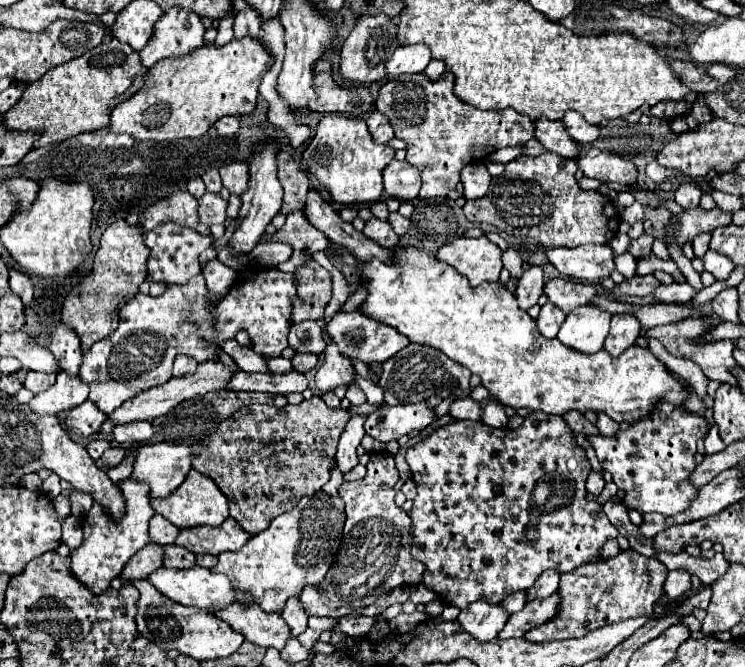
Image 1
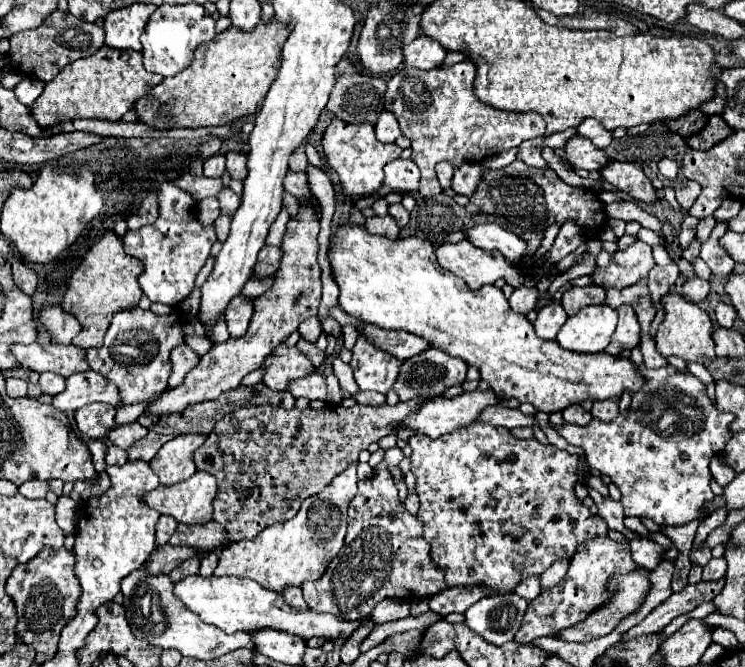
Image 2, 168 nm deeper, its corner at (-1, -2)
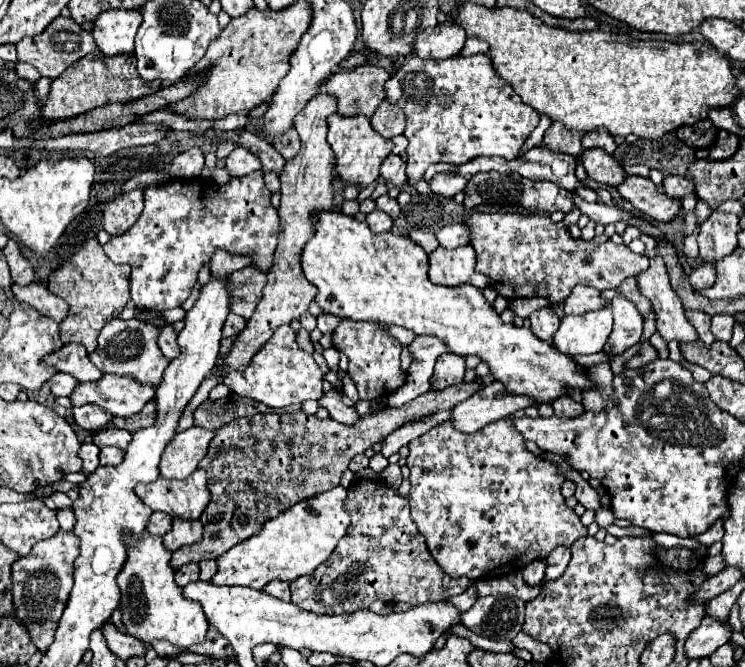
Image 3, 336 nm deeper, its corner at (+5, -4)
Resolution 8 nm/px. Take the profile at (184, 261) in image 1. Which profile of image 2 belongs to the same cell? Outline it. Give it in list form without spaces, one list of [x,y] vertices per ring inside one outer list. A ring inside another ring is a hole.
[[[161,184],[157,188],[157,202],[159,218],[139,230],[127,230],[123,236],[123,250],[143,262],[143,272],[139,276],[143,294],[151,302],[177,306],[191,294],[195,276],[209,258],[211,246],[215,244],[215,228],[199,224],[195,198],[175,184]]]

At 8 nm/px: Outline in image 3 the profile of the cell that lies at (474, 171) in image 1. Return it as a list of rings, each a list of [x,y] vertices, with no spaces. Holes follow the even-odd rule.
[[[453,172],[451,174],[437,174],[429,182],[431,190],[435,194],[439,194],[439,196],[445,196],[445,198],[451,198],[451,196],[463,192],[465,184],[467,184],[467,180],[463,176],[459,176],[459,174],[453,174]]]

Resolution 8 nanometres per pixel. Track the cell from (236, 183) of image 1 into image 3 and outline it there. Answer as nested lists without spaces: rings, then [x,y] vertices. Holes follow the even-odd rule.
[[[237,146],[225,160],[225,168],[229,172],[229,176],[247,176],[255,170],[261,168],[261,162],[257,160],[257,156],[253,156],[247,148]]]

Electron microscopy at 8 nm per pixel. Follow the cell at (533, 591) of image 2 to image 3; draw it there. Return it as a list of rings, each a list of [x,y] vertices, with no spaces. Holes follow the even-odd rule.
[[[535,560],[531,564],[527,564],[523,568],[523,580],[529,584],[529,586],[537,586],[543,582],[543,576],[545,576],[545,560]]]

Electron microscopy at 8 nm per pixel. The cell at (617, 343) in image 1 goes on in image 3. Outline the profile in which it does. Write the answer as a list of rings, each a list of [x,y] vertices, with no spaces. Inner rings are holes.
[[[615,298],[611,302],[611,310],[613,310],[613,316],[615,316],[615,324],[613,324],[613,332],[611,332],[603,350],[609,356],[615,356],[615,354],[621,354],[627,348],[635,346],[641,340],[643,316],[625,298]]]

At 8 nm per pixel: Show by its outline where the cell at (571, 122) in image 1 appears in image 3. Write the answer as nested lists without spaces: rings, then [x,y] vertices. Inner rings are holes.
[[[605,128],[585,132],[585,136],[581,140],[583,140],[583,148],[601,148],[607,154],[613,154],[613,150],[617,148],[613,142],[613,136]]]

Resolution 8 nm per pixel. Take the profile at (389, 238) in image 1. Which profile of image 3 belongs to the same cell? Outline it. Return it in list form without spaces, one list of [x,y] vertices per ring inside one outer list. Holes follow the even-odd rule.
[[[373,210],[371,214],[367,214],[367,224],[369,224],[369,228],[371,228],[373,232],[389,232],[393,220],[391,220],[385,212]]]

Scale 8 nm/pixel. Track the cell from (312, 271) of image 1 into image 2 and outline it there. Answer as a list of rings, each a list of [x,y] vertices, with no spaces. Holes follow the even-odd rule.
[[[311,194],[307,204],[299,204],[299,214],[287,222],[287,230],[281,242],[281,260],[279,270],[275,272],[273,286],[255,298],[255,314],[251,318],[249,330],[241,338],[229,338],[229,342],[215,344],[201,362],[191,370],[183,384],[163,392],[147,410],[153,414],[173,414],[185,410],[191,404],[203,400],[215,400],[221,392],[233,390],[241,384],[241,380],[257,370],[263,364],[263,358],[277,346],[277,342],[285,342],[293,330],[305,320],[317,314],[321,302],[321,268],[317,264],[317,234],[319,234],[321,208],[319,200]]]

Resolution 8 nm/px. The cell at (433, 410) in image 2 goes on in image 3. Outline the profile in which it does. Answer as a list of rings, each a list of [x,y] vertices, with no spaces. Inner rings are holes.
[[[491,382],[469,396],[469,400],[465,400],[463,404],[457,404],[451,410],[451,422],[459,432],[477,432],[477,428],[511,416],[517,410],[525,410],[531,404],[531,398],[507,394],[503,384]]]

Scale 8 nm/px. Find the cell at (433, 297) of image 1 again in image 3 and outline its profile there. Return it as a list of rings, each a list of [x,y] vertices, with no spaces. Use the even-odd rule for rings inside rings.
[[[321,212],[315,224],[315,236],[303,248],[303,272],[311,284],[317,286],[315,302],[323,312],[331,312],[339,318],[379,322],[385,326],[403,326],[415,334],[437,336],[449,352],[459,356],[479,356],[491,370],[491,378],[501,382],[507,392],[529,396],[535,404],[551,404],[561,396],[569,396],[573,390],[595,390],[587,376],[587,370],[579,366],[573,358],[557,352],[551,342],[541,342],[529,328],[517,328],[515,324],[505,324],[495,308],[485,300],[481,290],[463,284],[455,288],[437,286],[427,276],[429,260],[425,250],[407,236],[395,236],[391,232],[373,234],[367,222],[357,222],[341,212]]]

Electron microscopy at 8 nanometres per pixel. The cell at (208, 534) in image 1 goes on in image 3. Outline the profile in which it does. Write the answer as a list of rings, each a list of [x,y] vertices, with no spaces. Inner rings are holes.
[[[175,518],[173,520],[173,528],[165,534],[163,538],[163,544],[167,550],[177,550],[181,546],[187,546],[187,544],[195,544],[197,540],[201,540],[203,536],[203,524],[201,520],[181,520],[181,518]]]

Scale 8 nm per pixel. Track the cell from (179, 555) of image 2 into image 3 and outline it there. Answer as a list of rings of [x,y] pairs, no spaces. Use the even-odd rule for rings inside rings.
[[[463,382],[439,392],[429,390],[403,404],[401,408],[381,408],[361,416],[357,424],[351,426],[333,418],[319,420],[301,410],[291,414],[259,412],[255,416],[245,416],[225,424],[225,428],[217,430],[209,444],[209,452],[199,466],[207,472],[207,486],[211,490],[211,500],[201,516],[205,526],[203,538],[193,546],[185,546],[173,552],[169,566],[177,570],[187,562],[215,560],[235,544],[259,532],[267,520],[277,518],[281,512],[309,496],[327,492],[337,486],[353,456],[363,454],[375,442],[383,442],[399,426],[441,410],[451,410],[479,388],[481,386],[475,382]]]

